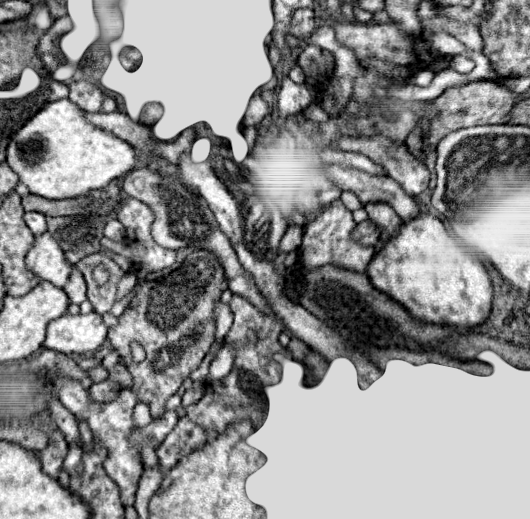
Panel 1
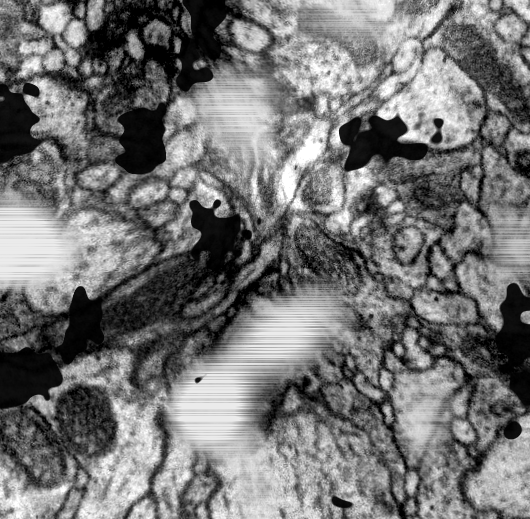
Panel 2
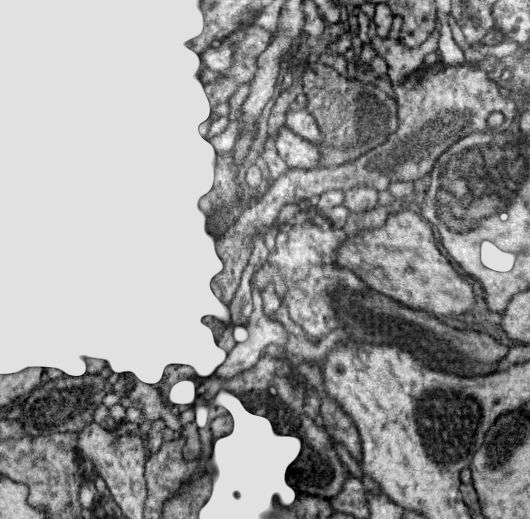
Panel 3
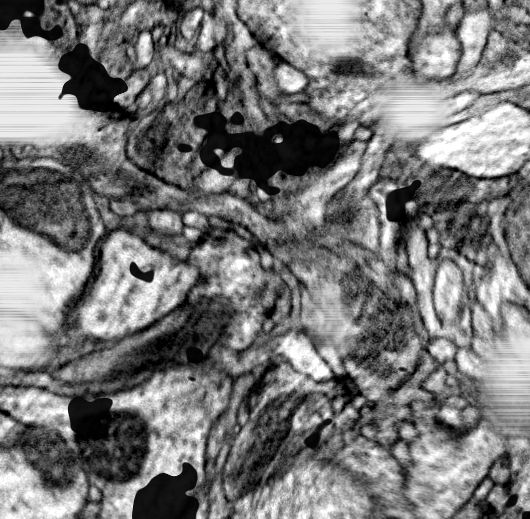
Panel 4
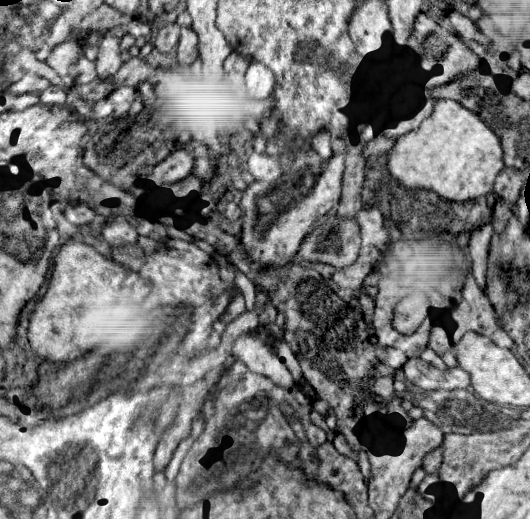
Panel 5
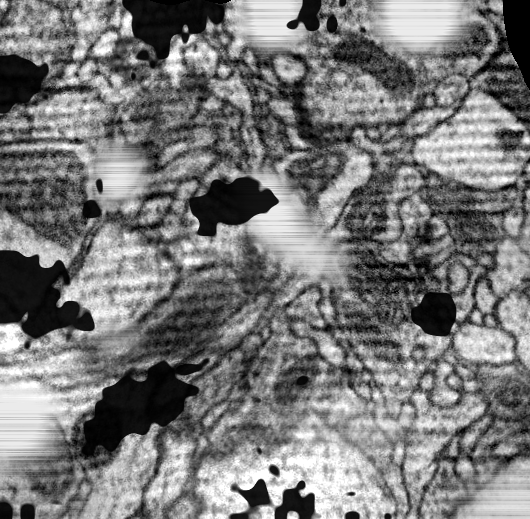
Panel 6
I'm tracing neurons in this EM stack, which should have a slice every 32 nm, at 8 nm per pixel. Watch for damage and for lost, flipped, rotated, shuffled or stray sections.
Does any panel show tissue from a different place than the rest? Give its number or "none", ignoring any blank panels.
none

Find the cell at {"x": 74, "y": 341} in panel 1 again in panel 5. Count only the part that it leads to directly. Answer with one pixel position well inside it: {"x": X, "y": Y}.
{"x": 420, "y": 373}

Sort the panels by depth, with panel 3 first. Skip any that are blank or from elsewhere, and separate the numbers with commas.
3, 4, 5, 2, 6, 1

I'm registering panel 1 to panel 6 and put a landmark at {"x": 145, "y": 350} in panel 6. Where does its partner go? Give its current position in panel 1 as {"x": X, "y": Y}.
{"x": 405, "y": 342}

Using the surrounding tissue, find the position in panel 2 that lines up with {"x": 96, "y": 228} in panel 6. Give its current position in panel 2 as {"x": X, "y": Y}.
{"x": 66, "y": 217}

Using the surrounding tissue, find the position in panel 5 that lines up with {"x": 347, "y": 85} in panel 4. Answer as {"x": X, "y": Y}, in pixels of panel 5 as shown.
{"x": 309, "y": 77}

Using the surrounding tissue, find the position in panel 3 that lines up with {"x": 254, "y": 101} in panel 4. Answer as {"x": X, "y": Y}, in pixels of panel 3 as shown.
{"x": 260, "y": 82}

